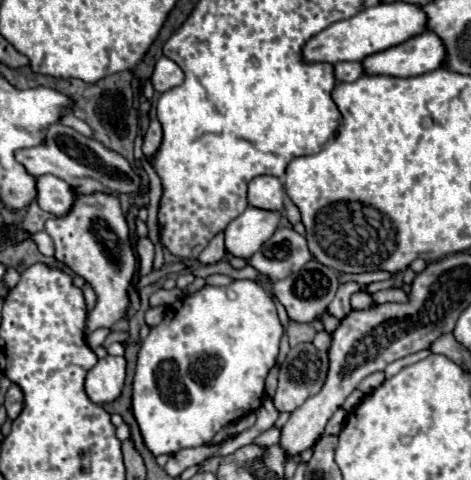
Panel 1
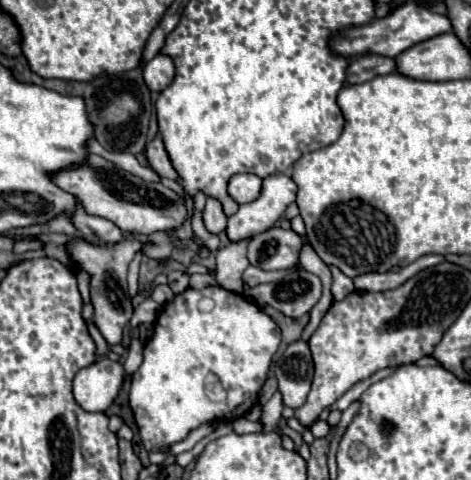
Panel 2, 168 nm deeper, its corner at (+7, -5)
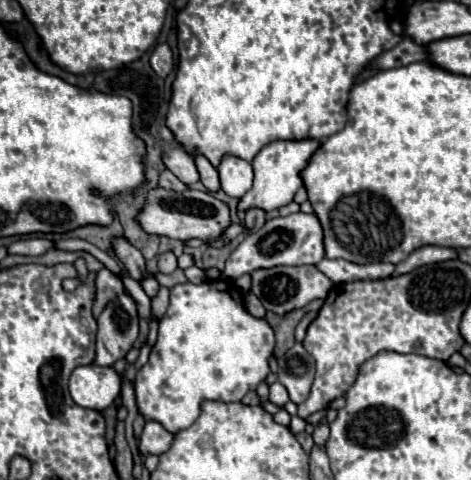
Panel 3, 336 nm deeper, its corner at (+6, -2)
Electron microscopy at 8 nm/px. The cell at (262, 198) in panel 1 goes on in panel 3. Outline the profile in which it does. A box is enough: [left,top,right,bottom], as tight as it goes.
[218,156,254,198]

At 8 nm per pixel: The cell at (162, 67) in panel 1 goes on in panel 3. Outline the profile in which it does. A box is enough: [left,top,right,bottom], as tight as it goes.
[150,44,174,78]

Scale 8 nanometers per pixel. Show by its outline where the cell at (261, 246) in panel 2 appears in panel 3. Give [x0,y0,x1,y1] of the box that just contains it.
[222,212,324,280]

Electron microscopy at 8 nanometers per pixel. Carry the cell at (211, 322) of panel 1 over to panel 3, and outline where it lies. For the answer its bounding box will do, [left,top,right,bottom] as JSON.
[134,280,274,432]

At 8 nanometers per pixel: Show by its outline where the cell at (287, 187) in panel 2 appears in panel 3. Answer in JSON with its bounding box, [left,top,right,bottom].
[238,140,320,212]

